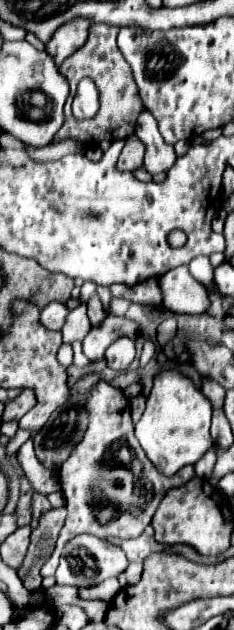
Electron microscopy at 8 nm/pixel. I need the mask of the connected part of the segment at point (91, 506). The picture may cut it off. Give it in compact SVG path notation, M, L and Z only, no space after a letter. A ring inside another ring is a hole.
M101 380L89 398L89 430L81 444L73 450L73 456L61 466L61 486L67 498L67 520L59 534L57 548L47 564L41 568L43 576L53 576L59 566L59 556L65 544L79 534L93 534L99 538L137 538L149 526L157 504L169 488L181 486L195 478L193 468L183 468L177 476L161 476L141 446L133 436L131 408L125 394ZM115 480L121 480L121 486L113 486Z

